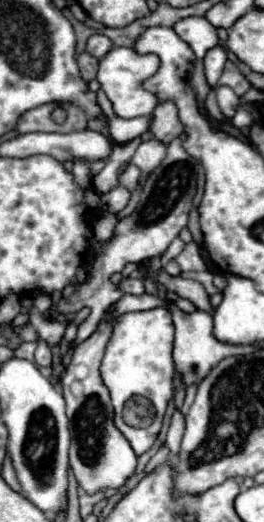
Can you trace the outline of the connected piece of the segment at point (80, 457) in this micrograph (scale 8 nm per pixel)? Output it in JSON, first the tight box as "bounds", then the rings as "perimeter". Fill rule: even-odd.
{"bounds":[62,316,136,494],"perimeter":[[[116,316],[112,320],[102,320],[96,332],[76,346],[74,358],[62,376],[62,394],[66,400],[66,416],[70,420],[70,466],[78,484],[94,494],[100,488],[120,488],[136,468],[136,454],[132,452],[128,440],[118,432],[112,422],[114,410],[110,404],[110,396],[100,378],[100,362],[106,350],[106,344],[112,338]]]}

